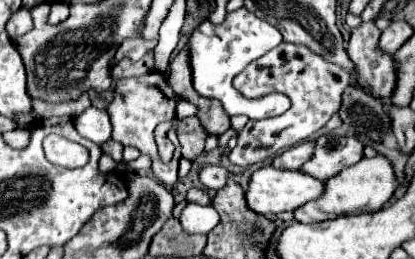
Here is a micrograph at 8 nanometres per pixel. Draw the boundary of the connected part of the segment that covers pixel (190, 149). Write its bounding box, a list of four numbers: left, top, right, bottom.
[164,117,208,161]

